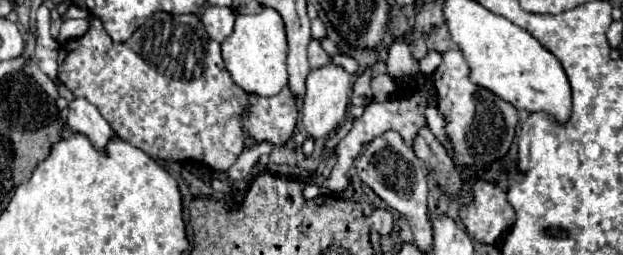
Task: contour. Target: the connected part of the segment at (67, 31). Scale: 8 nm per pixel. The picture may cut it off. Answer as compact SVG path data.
M69 18L69 20L63 20L61 32L59 32L57 40L59 40L59 42L67 42L67 40L71 40L71 38L83 36L87 30L89 30L89 20L81 20L81 18L73 20L73 18Z

